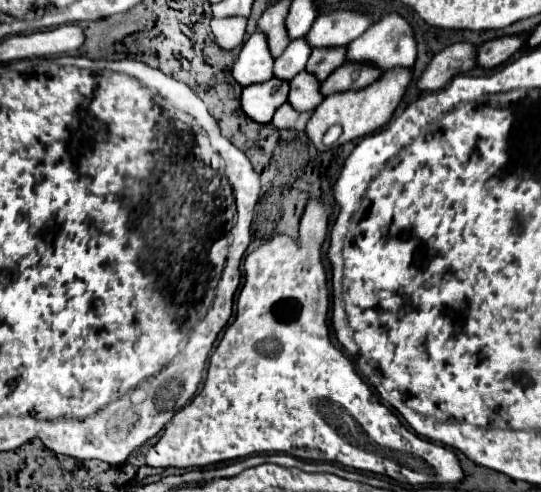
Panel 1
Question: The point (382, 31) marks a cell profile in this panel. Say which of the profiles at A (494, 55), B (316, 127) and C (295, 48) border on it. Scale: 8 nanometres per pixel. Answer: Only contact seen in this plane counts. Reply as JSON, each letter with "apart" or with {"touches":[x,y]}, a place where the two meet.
{"A":"apart","B":{"touches":[396,68]},"C":"apart"}

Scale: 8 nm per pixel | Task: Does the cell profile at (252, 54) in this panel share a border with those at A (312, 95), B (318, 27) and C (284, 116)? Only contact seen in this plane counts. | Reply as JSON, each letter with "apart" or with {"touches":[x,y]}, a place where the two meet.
{"A":"apart","B":"apart","C":"apart"}

